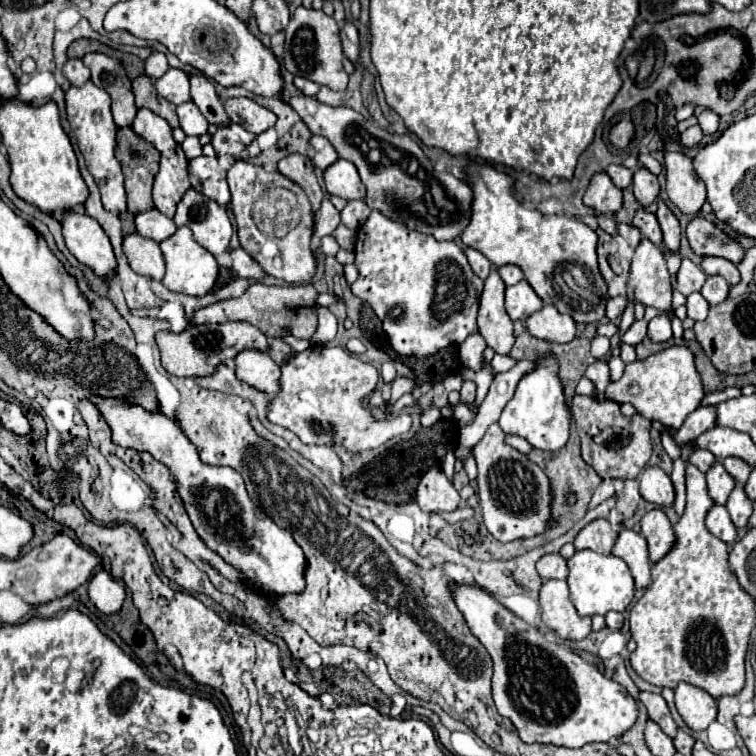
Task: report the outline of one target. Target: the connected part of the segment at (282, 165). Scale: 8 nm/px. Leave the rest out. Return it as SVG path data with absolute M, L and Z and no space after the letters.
M289 154L279 162L279 172L283 176L287 176L289 180L297 182L307 192L307 196L313 204L313 210L317 212L321 206L321 200L323 200L323 192L317 182L317 176L313 172L313 162L303 154Z

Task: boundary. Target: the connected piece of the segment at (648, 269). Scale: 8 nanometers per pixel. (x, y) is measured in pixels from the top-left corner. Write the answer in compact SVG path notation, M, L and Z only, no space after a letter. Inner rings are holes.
M647 238L635 250L629 272L629 286L635 290L635 300L651 304L657 310L669 310L671 306L671 282L663 252Z

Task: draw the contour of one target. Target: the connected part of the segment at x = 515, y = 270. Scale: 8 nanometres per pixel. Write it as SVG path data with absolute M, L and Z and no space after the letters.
M507 264L507 266L499 266L499 276L503 278L505 286L513 286L517 282L523 280L523 270L519 266L513 266L513 264Z

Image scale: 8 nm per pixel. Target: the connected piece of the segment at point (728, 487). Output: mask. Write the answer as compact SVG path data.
M715 460L715 466L711 466L711 470L707 470L707 486L709 486L709 496L717 502L717 504L725 504L731 490L735 488L735 480L731 478L731 474L727 474L725 466Z

